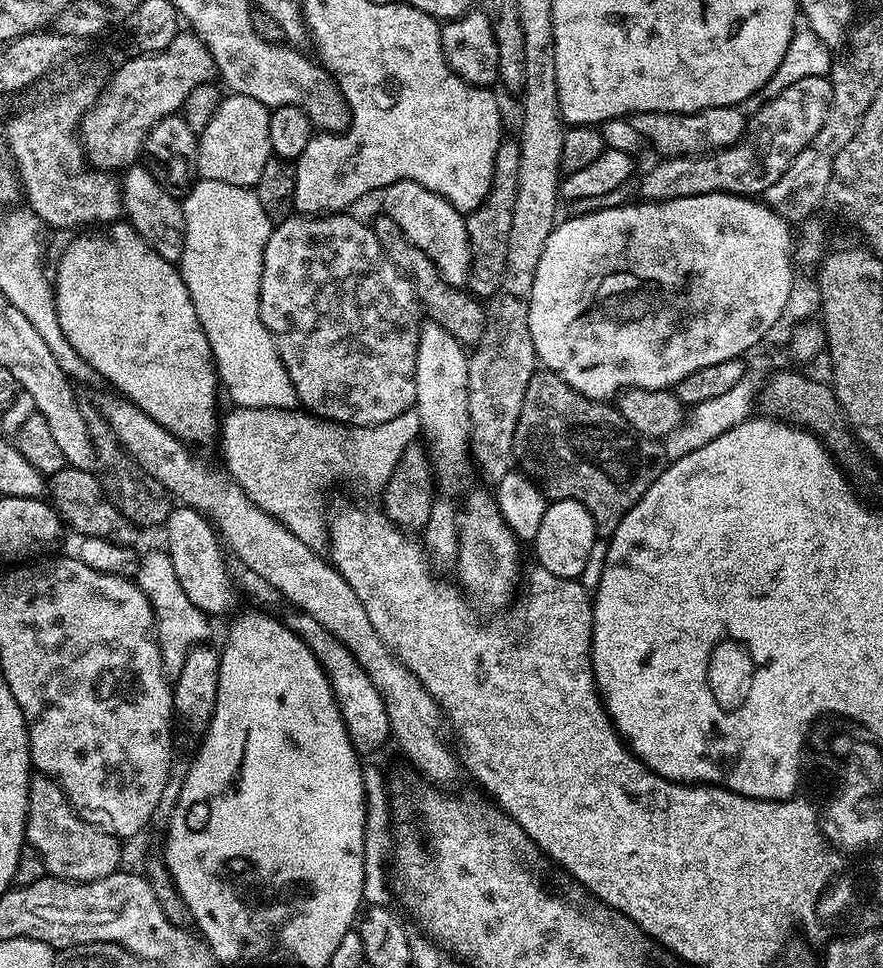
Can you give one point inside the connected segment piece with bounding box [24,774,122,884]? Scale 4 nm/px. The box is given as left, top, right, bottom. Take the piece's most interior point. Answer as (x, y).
(72, 849)

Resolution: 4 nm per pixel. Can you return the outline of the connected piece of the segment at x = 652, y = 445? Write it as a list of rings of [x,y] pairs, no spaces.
[[[538,370],[526,386],[526,398],[522,398],[522,414],[514,430],[512,459],[515,467],[523,472],[549,501],[576,499],[584,503],[596,523],[596,535],[611,538],[618,530],[618,522],[630,514],[635,504],[648,495],[650,486],[664,473],[666,457],[664,445],[651,436],[637,436],[636,431],[622,418],[619,407],[608,402],[591,400],[575,392],[558,374]]]

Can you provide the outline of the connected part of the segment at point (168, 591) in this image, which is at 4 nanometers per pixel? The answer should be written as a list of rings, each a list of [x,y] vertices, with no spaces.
[[[160,549],[146,555],[143,553],[138,562],[134,582],[148,595],[148,601],[152,604],[154,635],[160,646],[165,673],[177,674],[182,670],[188,652],[208,640],[206,638],[210,617],[198,606],[194,606],[190,598],[186,598],[186,590],[182,590],[178,574],[174,574],[174,566],[167,551]]]

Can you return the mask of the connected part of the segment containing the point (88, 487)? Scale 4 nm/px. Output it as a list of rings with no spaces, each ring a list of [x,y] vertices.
[[[66,466],[58,470],[51,476],[46,484],[46,492],[50,497],[50,503],[65,525],[68,524],[74,531],[80,532],[81,537],[97,536],[106,538],[115,544],[125,546],[135,545],[138,529],[120,511],[112,505],[111,500],[104,495],[104,490],[100,486],[99,479],[91,471],[84,468],[73,468]]]

